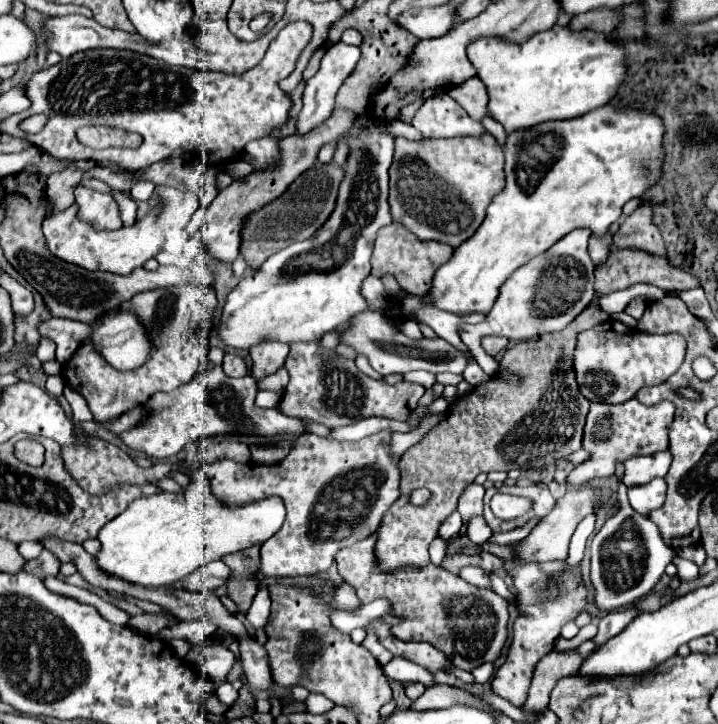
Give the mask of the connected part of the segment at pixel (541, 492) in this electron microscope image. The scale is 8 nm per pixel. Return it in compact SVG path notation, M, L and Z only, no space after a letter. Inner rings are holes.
M526 486L526 496L532 496L534 506L532 506L532 518L546 516L550 508L554 508L554 498L548 488L538 488L538 486Z

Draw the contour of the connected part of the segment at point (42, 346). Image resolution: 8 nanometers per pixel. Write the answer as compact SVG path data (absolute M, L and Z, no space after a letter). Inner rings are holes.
M40 338L40 344L38 344L38 350L36 350L36 356L38 356L42 362L48 362L48 360L56 360L54 352L56 352L54 342L52 342L52 340L44 340L44 338Z

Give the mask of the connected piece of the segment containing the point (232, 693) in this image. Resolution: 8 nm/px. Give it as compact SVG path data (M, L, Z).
M222 684L222 686L216 688L216 696L218 696L224 704L232 706L232 704L238 700L238 690L234 690L232 684Z

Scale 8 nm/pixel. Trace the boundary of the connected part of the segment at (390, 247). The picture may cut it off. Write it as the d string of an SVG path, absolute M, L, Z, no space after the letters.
M392 222L378 230L378 236L374 240L374 252L372 252L372 274L384 276L392 274L406 292L422 296L428 292L432 276L440 264L444 264L452 256L452 246L442 242L420 242L412 232L408 232L402 224Z

